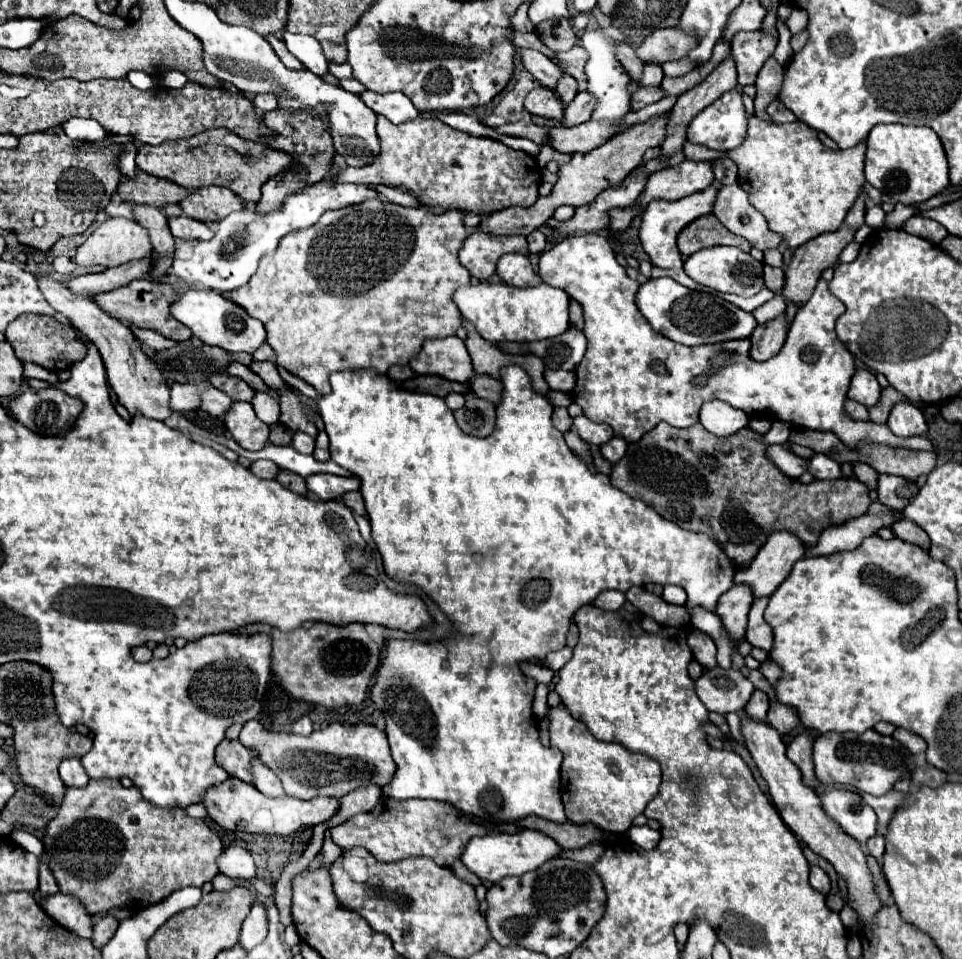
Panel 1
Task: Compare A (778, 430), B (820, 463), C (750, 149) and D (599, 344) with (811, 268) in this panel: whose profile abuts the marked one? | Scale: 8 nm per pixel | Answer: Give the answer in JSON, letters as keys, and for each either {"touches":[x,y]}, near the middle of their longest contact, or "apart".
{"A":"apart","B":"apart","C":{"touches":[834,229]},"D":{"touches":[812,293]}}

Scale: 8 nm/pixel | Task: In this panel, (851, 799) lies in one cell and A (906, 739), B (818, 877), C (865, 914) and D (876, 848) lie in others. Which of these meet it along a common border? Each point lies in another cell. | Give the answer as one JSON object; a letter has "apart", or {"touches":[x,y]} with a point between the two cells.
{"A":"apart","B":"apart","C":{"touches":[836,824]},"D":{"touches":[869,838]}}

